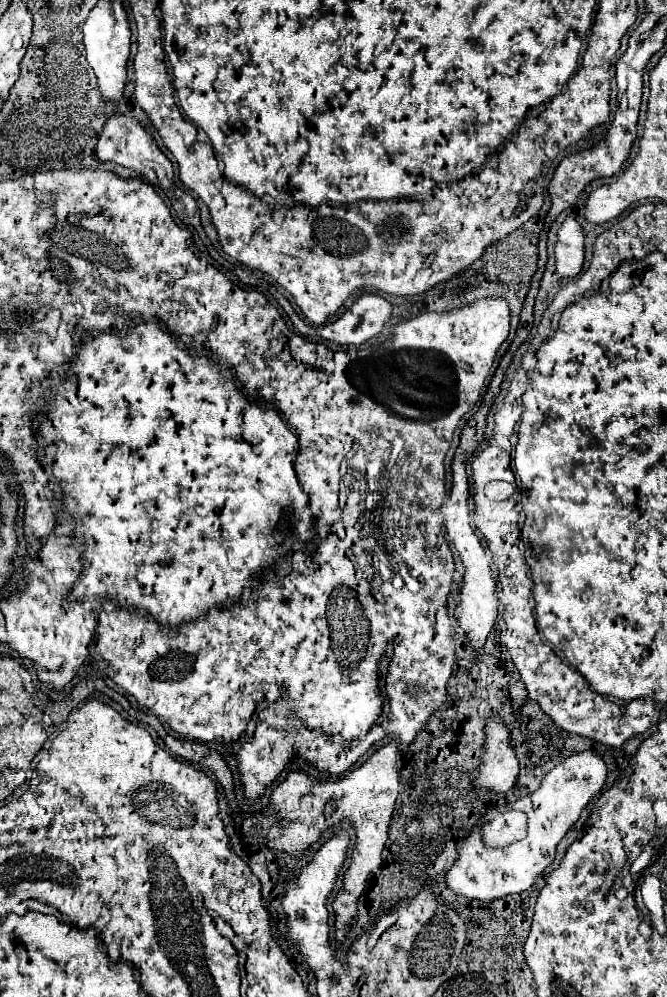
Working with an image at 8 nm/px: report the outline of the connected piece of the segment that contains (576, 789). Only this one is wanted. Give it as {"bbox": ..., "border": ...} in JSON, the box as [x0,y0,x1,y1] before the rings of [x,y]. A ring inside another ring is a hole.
{"bbox":[447,750,607,902],"border":[[[585,750],[581,754],[575,754],[575,756],[569,756],[565,758],[561,764],[557,764],[541,782],[539,790],[513,802],[511,808],[513,810],[519,810],[519,812],[525,812],[527,814],[527,836],[519,842],[513,842],[505,848],[489,848],[482,841],[480,830],[484,823],[491,820],[493,812],[491,810],[489,814],[485,814],[479,823],[475,825],[469,836],[463,840],[458,848],[457,862],[451,866],[451,870],[447,872],[447,886],[461,894],[461,896],[467,896],[467,898],[473,898],[473,900],[483,900],[483,902],[491,902],[491,900],[497,900],[497,898],[503,898],[507,894],[517,894],[517,892],[523,892],[527,888],[531,888],[535,884],[535,878],[547,868],[551,866],[551,862],[555,860],[555,848],[557,844],[565,838],[567,830],[579,820],[581,816],[581,810],[592,801],[597,793],[600,793],[607,777],[606,764],[599,758],[593,750]]]}

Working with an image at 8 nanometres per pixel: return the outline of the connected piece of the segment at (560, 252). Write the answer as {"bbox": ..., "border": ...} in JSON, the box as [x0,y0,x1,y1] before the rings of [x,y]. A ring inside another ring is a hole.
{"bbox":[555,214,585,278],"border":[[[573,214],[563,220],[557,232],[555,258],[557,258],[557,274],[563,278],[573,278],[583,268],[585,234],[583,234],[583,226],[577,222]]]}

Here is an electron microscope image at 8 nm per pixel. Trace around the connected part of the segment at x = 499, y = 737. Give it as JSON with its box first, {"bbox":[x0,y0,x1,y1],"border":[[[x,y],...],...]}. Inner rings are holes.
{"bbox":[475,718,519,792],"border":[[[493,718],[487,722],[487,736],[489,738],[481,756],[483,764],[479,768],[475,786],[493,792],[505,792],[515,782],[519,770],[515,750],[509,746],[509,730],[501,720]]]}

